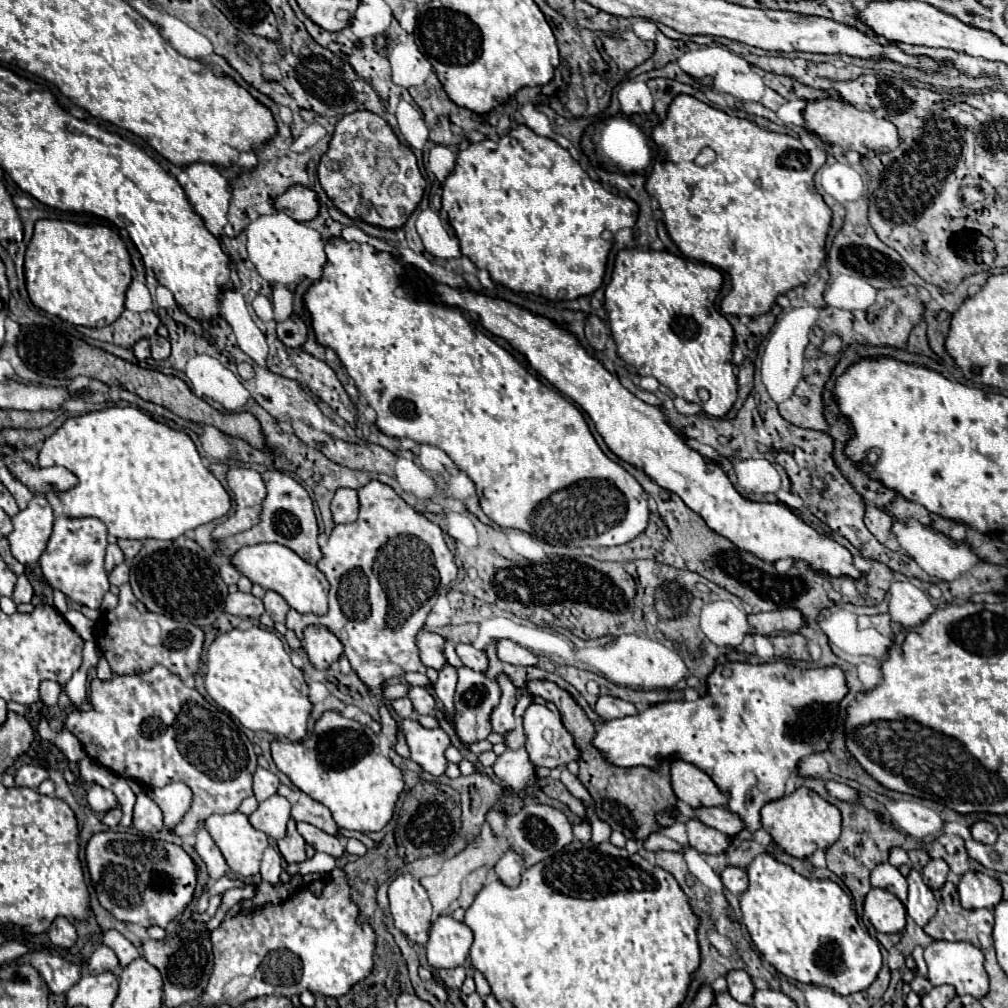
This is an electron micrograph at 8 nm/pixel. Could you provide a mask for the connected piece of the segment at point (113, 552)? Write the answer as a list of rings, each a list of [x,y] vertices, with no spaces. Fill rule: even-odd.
[[[109,545],[107,547],[107,555],[105,555],[105,569],[111,573],[113,567],[119,565],[119,563],[123,563],[123,561],[125,561],[125,555],[119,549],[119,545]]]

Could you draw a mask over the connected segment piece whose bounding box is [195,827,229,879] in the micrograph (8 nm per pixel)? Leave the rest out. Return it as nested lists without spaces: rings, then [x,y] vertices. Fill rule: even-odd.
[[[201,827],[201,829],[197,831],[195,849],[197,849],[199,857],[205,861],[211,879],[221,879],[221,877],[229,875],[229,865],[225,863],[225,857],[221,855],[219,847],[217,847],[217,845],[213,843],[213,839],[209,837],[209,833],[205,831],[205,827]]]

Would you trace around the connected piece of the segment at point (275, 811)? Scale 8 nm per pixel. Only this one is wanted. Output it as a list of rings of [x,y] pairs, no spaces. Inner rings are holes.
[[[273,795],[261,801],[257,811],[249,815],[251,825],[263,831],[273,841],[279,841],[285,837],[285,825],[289,819],[291,819],[291,803],[281,795]]]

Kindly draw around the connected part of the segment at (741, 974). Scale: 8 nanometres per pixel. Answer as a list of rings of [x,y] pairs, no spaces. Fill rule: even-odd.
[[[733,969],[727,973],[727,983],[729,983],[729,993],[735,1001],[751,1005],[753,1003],[753,981],[745,969]]]

